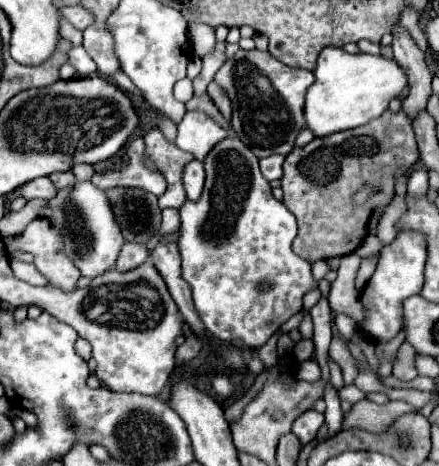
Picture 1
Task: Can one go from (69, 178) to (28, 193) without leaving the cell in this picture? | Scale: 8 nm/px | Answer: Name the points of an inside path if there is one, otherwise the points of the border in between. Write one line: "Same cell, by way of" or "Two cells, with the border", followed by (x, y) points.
Two cells, with the border (49, 177), (51, 179), (51, 182), (53, 182), (53, 184), (58, 189), (60, 189)

